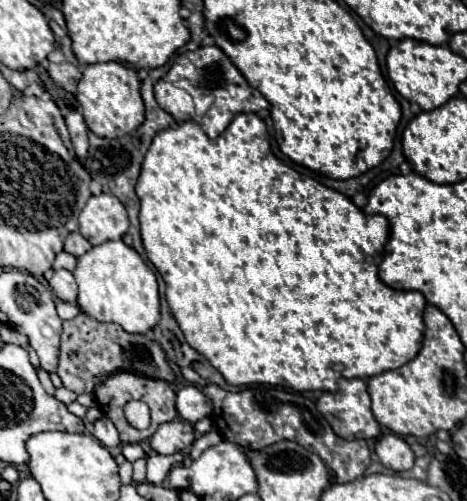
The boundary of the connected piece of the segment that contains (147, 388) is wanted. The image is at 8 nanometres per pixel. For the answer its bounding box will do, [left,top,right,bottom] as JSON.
[93,373,177,445]

